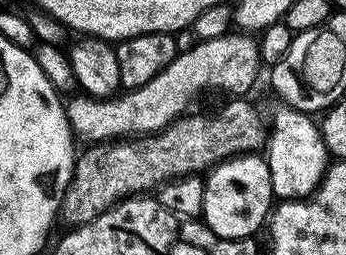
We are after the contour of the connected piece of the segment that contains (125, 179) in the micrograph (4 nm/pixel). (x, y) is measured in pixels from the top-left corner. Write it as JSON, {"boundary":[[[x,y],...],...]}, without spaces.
{"boundary":[[[228,99],[224,109],[212,113],[209,117],[188,117],[181,115],[172,124],[167,125],[158,133],[137,136],[135,139],[120,139],[115,143],[108,143],[101,148],[99,144],[92,143],[88,149],[76,158],[76,169],[72,173],[72,182],[68,184],[68,190],[64,196],[62,206],[63,220],[68,220],[69,226],[85,225],[93,221],[98,215],[102,215],[113,205],[137,195],[148,195],[159,190],[161,185],[168,184],[178,177],[191,177],[203,174],[228,160],[229,157],[252,155],[265,148],[269,130],[266,128],[266,117],[259,113],[248,99]]]}

